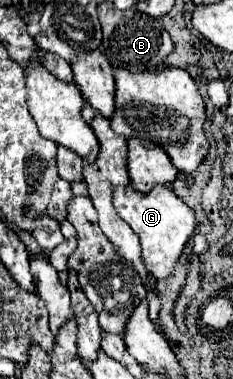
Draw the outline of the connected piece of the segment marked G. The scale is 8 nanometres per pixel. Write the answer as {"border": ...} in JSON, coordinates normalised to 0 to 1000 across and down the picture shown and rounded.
{"border":[[[489,491],[481,528],[506,570],[592,617],[609,649],[609,686],[627,712],[661,734],[712,734],[738,718],[747,691],[764,691],[798,633],[841,607],[833,559],[773,528],[721,491],[661,491],[635,512],[575,501],[567,491]]]}

